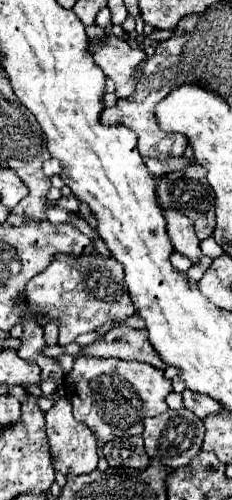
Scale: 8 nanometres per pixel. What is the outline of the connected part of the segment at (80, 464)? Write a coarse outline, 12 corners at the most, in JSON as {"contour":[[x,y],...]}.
{"contour":[[61,394],[45,414],[63,476],[97,468],[97,442]]}

